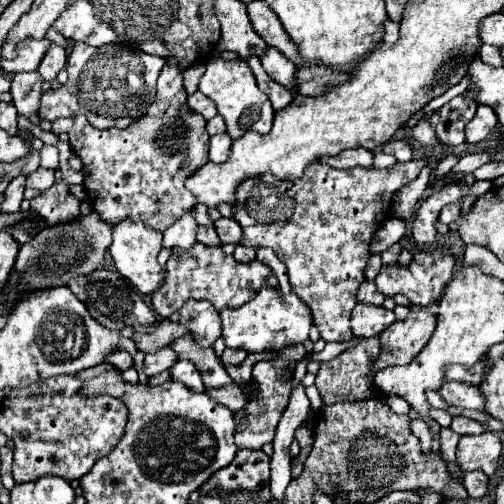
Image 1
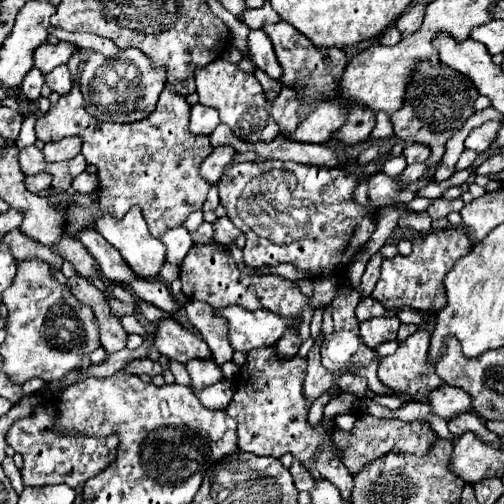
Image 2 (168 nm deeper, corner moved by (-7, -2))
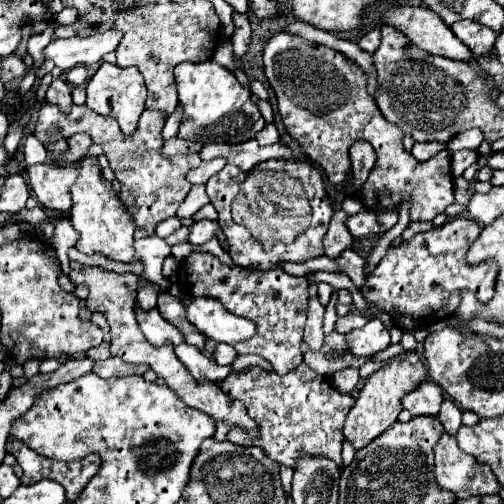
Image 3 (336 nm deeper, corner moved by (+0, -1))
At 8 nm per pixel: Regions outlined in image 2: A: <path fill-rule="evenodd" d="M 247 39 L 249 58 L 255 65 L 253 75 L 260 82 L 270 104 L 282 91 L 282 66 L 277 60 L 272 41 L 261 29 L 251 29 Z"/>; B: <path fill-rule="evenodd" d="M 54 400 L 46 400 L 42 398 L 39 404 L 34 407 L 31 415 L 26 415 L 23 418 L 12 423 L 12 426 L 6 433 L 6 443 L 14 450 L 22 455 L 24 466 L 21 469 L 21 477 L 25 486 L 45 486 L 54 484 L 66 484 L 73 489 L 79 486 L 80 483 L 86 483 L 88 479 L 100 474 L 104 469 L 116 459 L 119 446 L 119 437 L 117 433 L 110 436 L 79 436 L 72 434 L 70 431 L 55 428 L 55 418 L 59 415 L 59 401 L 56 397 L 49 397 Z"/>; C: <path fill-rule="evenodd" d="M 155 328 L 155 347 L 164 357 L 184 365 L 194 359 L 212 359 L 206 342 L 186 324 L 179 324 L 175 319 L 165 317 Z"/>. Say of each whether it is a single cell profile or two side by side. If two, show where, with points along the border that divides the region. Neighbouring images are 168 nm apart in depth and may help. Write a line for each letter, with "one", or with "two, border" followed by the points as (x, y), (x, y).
A: two, border (255, 67), (259, 67), (270, 77), (280, 81)
B: one
C: one

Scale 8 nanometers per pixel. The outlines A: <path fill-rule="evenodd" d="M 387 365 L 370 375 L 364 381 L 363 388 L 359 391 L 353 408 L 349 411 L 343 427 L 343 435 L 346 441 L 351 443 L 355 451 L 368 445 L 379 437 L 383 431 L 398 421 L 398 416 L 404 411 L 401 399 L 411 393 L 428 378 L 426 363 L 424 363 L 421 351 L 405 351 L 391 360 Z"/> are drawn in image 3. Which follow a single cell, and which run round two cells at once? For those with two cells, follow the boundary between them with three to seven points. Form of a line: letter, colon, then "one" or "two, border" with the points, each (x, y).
A: one

